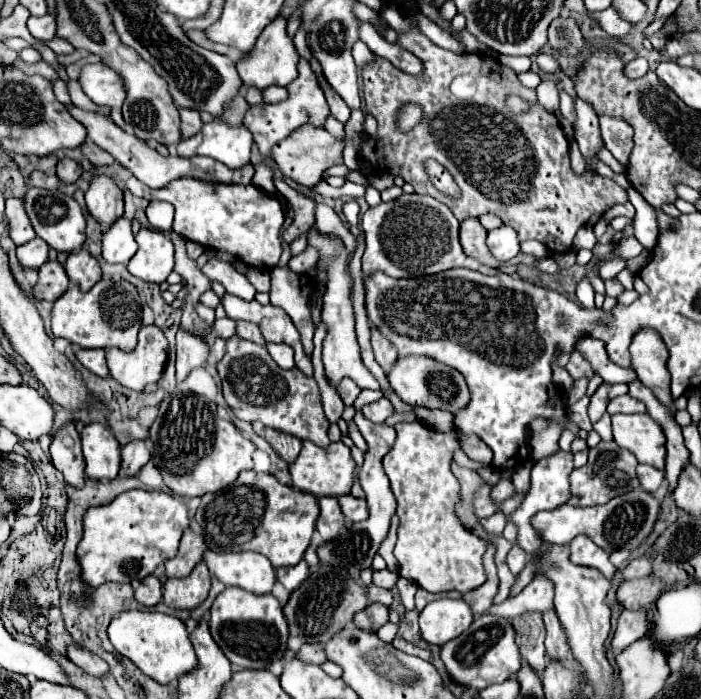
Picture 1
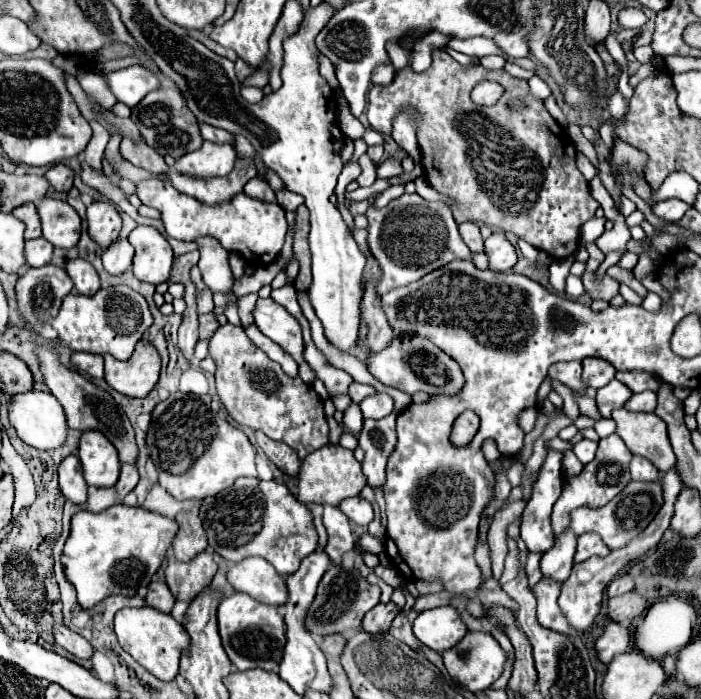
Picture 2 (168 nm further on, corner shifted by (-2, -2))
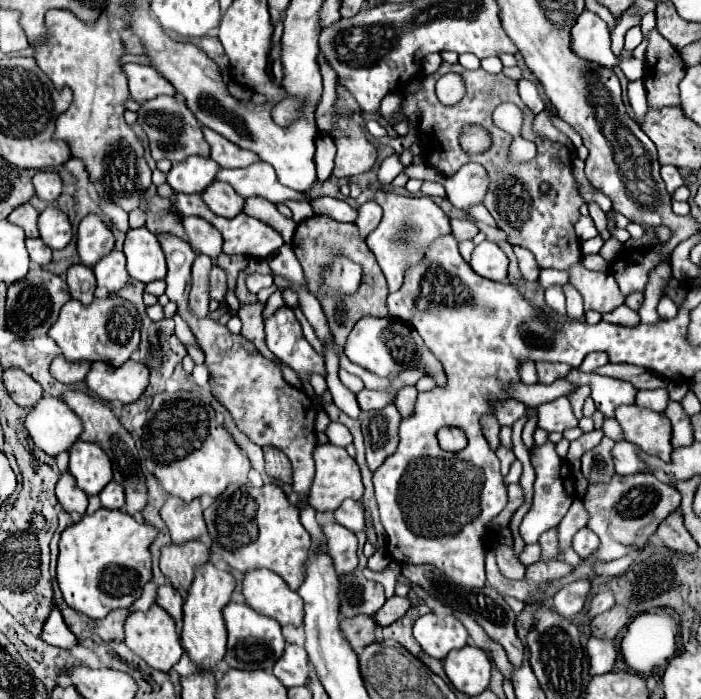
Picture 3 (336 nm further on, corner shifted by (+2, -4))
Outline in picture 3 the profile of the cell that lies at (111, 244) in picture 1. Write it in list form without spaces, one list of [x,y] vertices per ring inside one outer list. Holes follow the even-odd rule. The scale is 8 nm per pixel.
[[[112,250],[92,270],[94,270],[94,276],[98,280],[98,286],[106,288],[108,292],[116,292],[116,290],[124,288],[124,284],[128,282],[124,252]]]

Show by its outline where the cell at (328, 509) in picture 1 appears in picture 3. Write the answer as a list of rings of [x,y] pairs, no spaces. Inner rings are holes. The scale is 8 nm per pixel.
[[[326,524],[324,528],[324,536],[326,536],[326,550],[334,560],[336,572],[338,574],[350,574],[356,570],[358,566],[358,540],[354,536],[354,532],[350,532],[348,528],[340,526],[340,524]]]

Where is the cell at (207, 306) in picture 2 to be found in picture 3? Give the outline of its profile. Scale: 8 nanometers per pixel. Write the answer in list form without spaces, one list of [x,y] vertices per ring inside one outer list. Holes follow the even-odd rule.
[[[214,266],[210,272],[210,298],[220,302],[224,296],[226,296],[226,272]]]

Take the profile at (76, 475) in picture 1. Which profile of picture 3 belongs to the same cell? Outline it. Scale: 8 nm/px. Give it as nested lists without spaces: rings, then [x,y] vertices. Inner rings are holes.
[[[68,472],[62,474],[62,478],[58,480],[56,496],[58,496],[58,502],[60,502],[60,506],[62,506],[64,512],[68,512],[68,514],[78,512],[80,516],[86,514],[88,496],[76,486],[76,480]]]

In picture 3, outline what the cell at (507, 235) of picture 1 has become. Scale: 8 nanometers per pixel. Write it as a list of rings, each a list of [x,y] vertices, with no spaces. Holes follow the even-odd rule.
[[[484,240],[478,244],[472,252],[470,266],[476,274],[482,278],[494,280],[494,282],[504,282],[508,274],[508,256],[490,240]]]

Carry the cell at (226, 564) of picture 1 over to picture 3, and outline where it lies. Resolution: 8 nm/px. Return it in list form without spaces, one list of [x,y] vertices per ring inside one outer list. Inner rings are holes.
[[[252,570],[244,574],[244,598],[256,612],[278,620],[282,626],[302,626],[304,604],[302,598],[288,588],[288,584],[272,570]]]

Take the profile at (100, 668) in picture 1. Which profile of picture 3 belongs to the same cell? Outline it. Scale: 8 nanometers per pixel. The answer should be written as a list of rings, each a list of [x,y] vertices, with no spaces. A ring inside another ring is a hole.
[[[52,608],[48,620],[44,622],[44,628],[42,628],[42,634],[40,638],[52,646],[58,646],[58,648],[72,648],[78,644],[76,636],[68,630],[68,626],[64,624],[62,620],[62,614],[58,608]]]

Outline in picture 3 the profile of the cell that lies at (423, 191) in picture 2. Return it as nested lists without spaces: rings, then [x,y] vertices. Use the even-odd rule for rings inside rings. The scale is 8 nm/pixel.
[[[480,204],[480,206],[472,206],[470,210],[468,210],[468,214],[472,214],[474,218],[478,218],[478,220],[482,220],[482,222],[486,222],[488,226],[494,226],[496,228],[496,222],[494,222],[494,218],[490,216],[490,212]]]

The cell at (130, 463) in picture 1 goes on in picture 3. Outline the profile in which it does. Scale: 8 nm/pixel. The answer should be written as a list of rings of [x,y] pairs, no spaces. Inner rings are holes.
[[[112,480],[104,488],[104,492],[100,492],[100,502],[102,502],[102,508],[108,508],[108,510],[124,508],[124,488]]]

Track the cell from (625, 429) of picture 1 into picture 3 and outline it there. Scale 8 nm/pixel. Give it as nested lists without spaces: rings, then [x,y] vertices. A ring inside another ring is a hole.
[[[636,404],[616,408],[616,420],[620,422],[628,442],[640,446],[642,452],[658,456],[668,462],[672,452],[672,424],[660,412],[650,412]]]

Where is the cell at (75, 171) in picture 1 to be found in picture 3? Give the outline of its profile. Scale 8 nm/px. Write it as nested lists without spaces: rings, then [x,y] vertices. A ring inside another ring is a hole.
[[[36,172],[34,174],[34,190],[36,190],[36,196],[44,202],[54,202],[60,192],[62,192],[62,180],[56,172]]]

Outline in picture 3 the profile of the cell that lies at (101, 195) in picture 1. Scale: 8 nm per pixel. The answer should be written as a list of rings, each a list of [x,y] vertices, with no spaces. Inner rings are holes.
[[[88,214],[78,226],[76,246],[82,264],[94,268],[100,258],[114,250],[114,236],[96,214]]]

